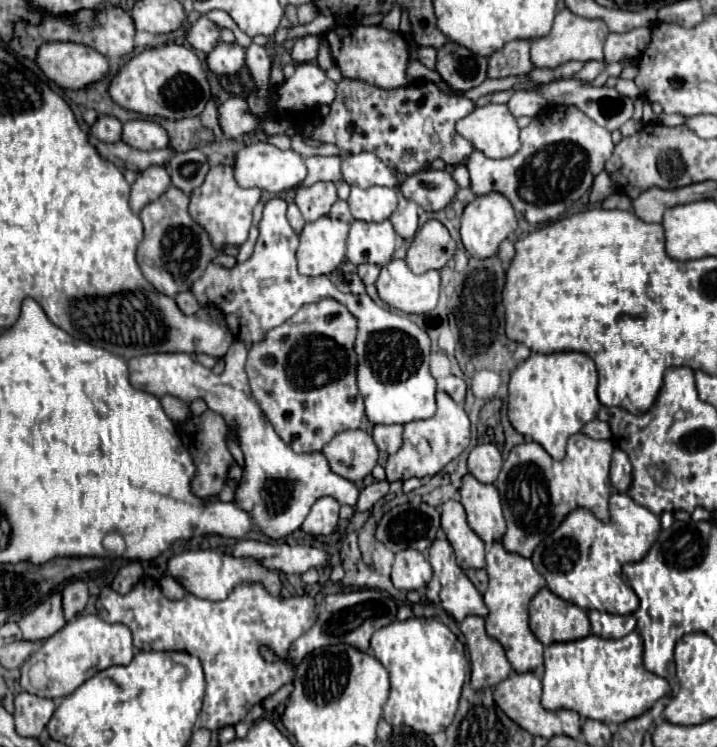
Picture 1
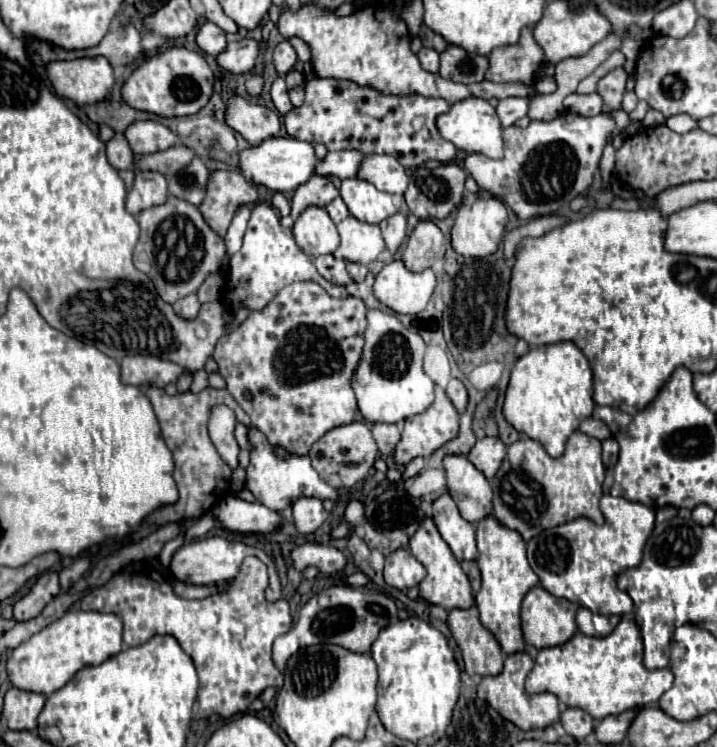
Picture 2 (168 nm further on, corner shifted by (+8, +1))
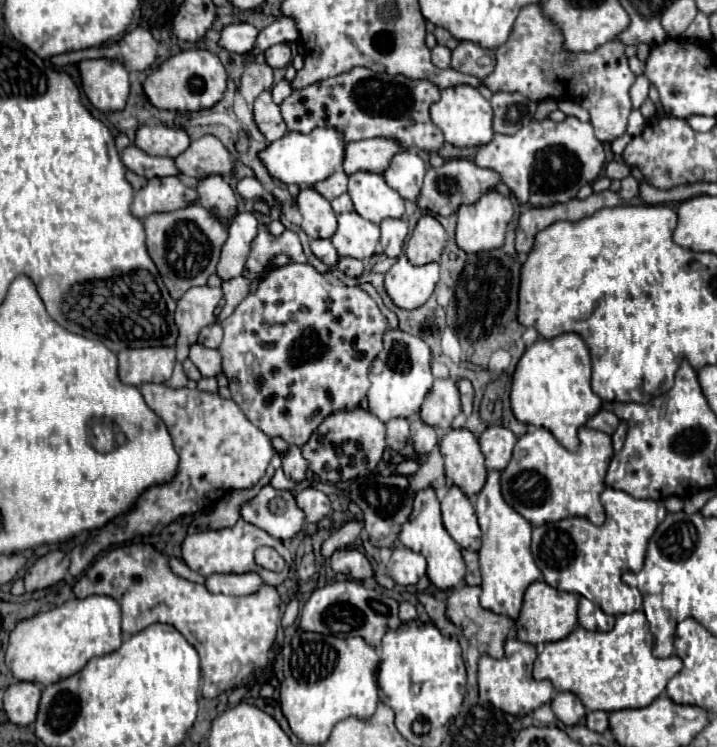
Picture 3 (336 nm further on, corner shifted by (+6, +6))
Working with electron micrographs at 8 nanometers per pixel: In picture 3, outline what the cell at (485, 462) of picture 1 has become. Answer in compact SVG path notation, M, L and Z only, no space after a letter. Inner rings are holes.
M489 426L479 438L479 446L485 456L487 470L503 470L509 464L515 442L517 436L509 428Z

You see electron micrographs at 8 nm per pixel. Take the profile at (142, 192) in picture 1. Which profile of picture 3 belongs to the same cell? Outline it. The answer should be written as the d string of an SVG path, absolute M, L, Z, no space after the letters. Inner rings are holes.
M151 178L145 188L135 192L131 214L143 220L149 214L179 210L181 206L191 206L193 202L197 202L197 190L183 184L181 178Z

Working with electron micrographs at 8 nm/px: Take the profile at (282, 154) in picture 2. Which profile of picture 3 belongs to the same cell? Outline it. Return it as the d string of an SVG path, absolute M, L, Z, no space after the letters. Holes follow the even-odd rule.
M315 128L311 134L287 132L277 142L269 144L259 156L265 162L269 174L283 184L299 184L299 186L313 186L329 178L337 168L343 166L345 160L345 140L343 134L335 128Z

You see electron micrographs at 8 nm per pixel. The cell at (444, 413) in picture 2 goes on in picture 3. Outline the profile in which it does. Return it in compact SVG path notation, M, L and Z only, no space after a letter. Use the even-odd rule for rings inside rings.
M443 378L433 382L433 390L425 396L425 402L421 406L421 420L429 426L439 428L451 428L453 418L461 412L461 400L455 380Z

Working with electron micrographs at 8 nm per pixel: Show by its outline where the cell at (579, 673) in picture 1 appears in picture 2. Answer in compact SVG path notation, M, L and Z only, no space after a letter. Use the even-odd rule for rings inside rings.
M623 619L607 637L587 637L575 633L567 643L547 647L537 653L535 667L527 677L525 689L535 693L553 693L567 707L579 707L593 719L619 715L637 705L649 705L671 689L673 673L669 669L649 671L643 665L643 641L637 623Z

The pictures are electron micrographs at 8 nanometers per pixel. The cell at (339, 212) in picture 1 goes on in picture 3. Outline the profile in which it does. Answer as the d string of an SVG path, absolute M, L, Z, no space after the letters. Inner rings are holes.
M341 194L339 198L335 198L335 200L331 202L331 206L333 206L335 214L343 214L343 212L353 212L353 202L351 202L349 194Z

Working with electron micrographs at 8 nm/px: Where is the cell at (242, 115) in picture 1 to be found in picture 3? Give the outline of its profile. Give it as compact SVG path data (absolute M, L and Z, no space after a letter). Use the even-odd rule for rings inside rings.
M263 90L257 96L257 102L255 102L255 110L253 112L255 112L257 128L261 130L261 134L269 142L275 142L275 140L279 140L281 136L287 134L287 126L285 126L285 122L281 118L279 106L273 102L269 90Z

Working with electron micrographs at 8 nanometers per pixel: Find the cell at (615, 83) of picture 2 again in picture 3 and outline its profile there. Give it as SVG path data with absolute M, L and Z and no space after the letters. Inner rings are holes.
M539 4L525 6L521 14L517 16L513 24L513 32L509 40L497 48L497 64L495 70L483 80L491 92L521 92L527 98L533 98L533 102L541 100L571 100L581 104L589 114L591 114L591 124L601 142L613 142L615 138L623 136L627 130L627 118L631 114L631 98L629 98L629 88L635 82L635 74L631 72L625 56L625 44L619 40L607 42L605 46L599 46L593 52L583 52L583 54L573 54L565 50L563 46L563 34L555 26L551 18L547 18L541 10Z

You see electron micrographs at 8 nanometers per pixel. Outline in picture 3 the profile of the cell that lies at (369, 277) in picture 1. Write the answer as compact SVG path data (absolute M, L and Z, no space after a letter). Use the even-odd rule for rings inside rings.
M339 258L337 270L341 270L341 272L347 274L347 276L357 278L357 276L363 274L363 262L357 260L357 258Z

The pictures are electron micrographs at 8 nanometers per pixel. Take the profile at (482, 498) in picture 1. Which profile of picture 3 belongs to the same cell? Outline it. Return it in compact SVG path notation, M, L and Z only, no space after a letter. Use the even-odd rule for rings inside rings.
M451 428L439 442L441 456L445 460L445 476L457 484L469 498L473 498L485 484L487 478L487 468L485 468L485 458L479 450L477 438L467 430L467 428Z

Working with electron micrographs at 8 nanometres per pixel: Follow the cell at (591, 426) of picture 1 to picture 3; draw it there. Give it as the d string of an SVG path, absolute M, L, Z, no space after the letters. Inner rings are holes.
M599 410L593 418L589 418L587 426L589 428L595 428L595 430L601 430L605 434L613 434L615 428L619 424L619 418L611 412L611 410Z

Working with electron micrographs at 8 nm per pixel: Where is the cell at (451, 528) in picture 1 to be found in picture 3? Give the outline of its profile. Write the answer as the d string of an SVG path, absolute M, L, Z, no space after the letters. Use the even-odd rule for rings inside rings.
M459 486L449 488L447 496L441 500L441 512L449 536L465 550L477 552L481 548L481 530L477 514L471 500L463 494Z

